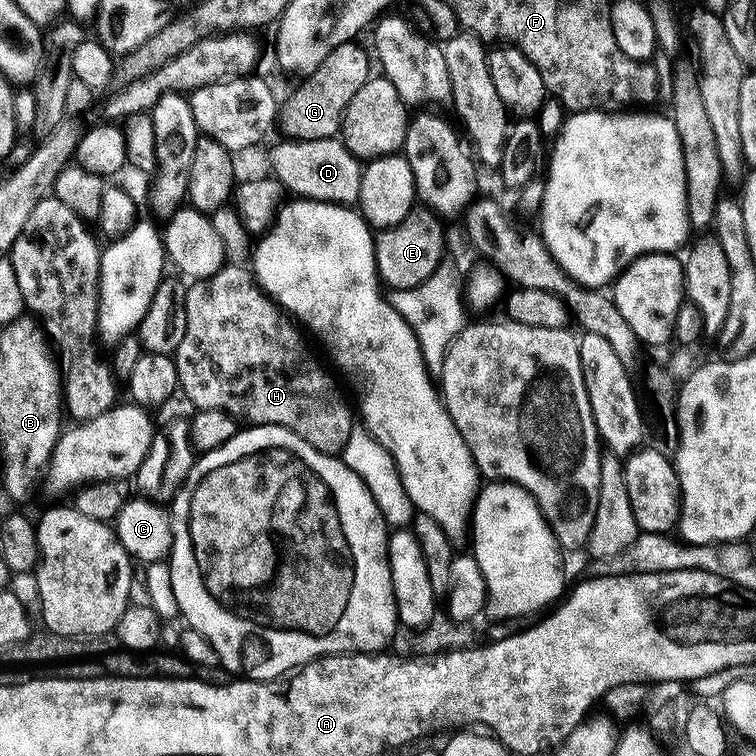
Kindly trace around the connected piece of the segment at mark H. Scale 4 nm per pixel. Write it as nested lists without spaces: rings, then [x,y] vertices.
[[[225,263],[223,268],[218,269],[213,276],[207,276],[205,280],[198,280],[187,285],[184,294],[184,309],[186,310],[186,334],[182,334],[182,342],[178,342],[178,350],[174,354],[176,362],[176,383],[179,391],[184,392],[184,396],[190,403],[196,404],[197,409],[202,408],[223,408],[225,412],[235,416],[237,421],[247,422],[249,425],[269,424],[270,426],[282,426],[298,438],[310,442],[319,452],[336,454],[343,449],[344,444],[350,438],[354,427],[354,412],[348,409],[348,404],[344,401],[342,393],[336,389],[336,384],[332,381],[332,376],[324,368],[319,368],[312,361],[312,356],[308,353],[308,348],[304,345],[304,340],[292,328],[284,328],[283,320],[272,310],[273,305],[267,299],[262,298],[261,293],[253,286],[250,276],[241,265]]]

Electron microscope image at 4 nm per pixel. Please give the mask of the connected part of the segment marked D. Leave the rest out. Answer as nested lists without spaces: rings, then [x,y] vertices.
[[[331,136],[317,140],[289,140],[281,139],[281,144],[276,144],[268,152],[268,164],[271,175],[293,197],[305,200],[324,200],[328,204],[343,204],[352,206],[360,199],[362,174],[364,173],[361,161],[344,145],[343,139]]]

